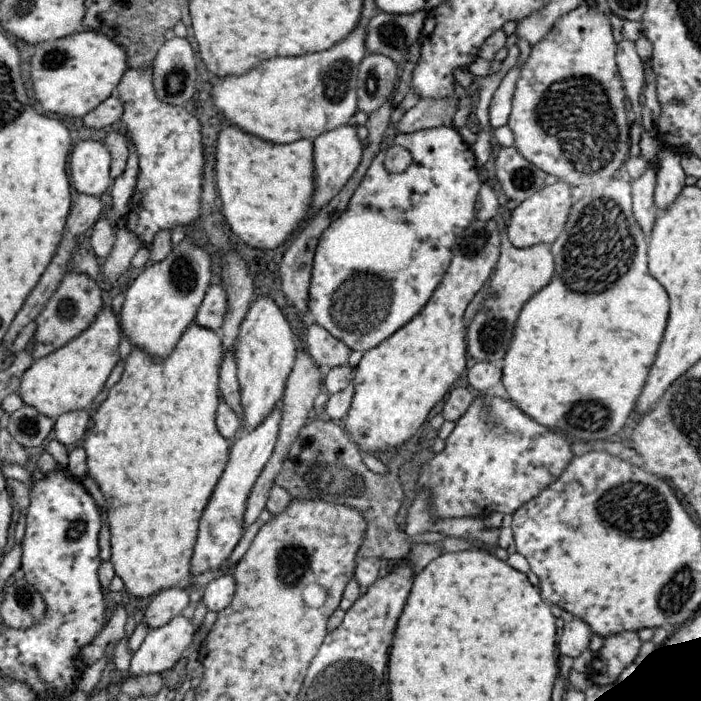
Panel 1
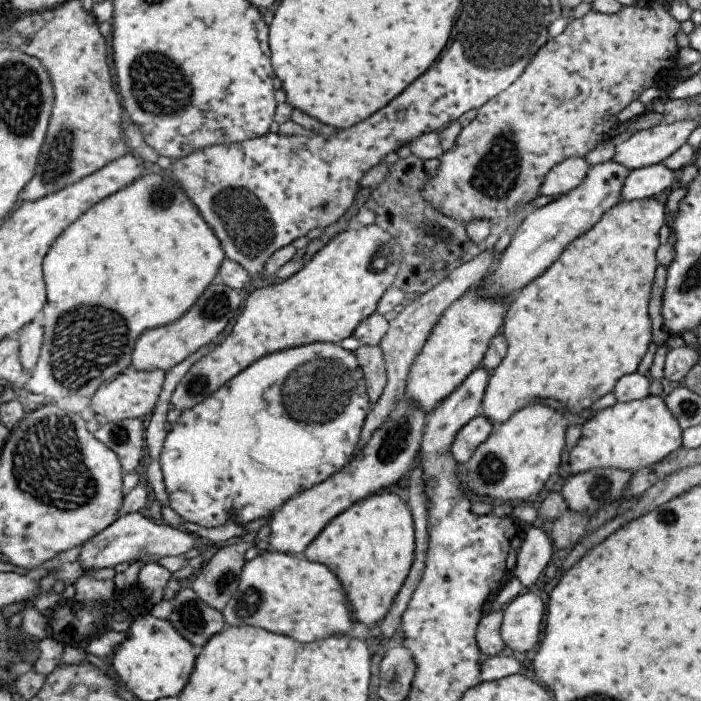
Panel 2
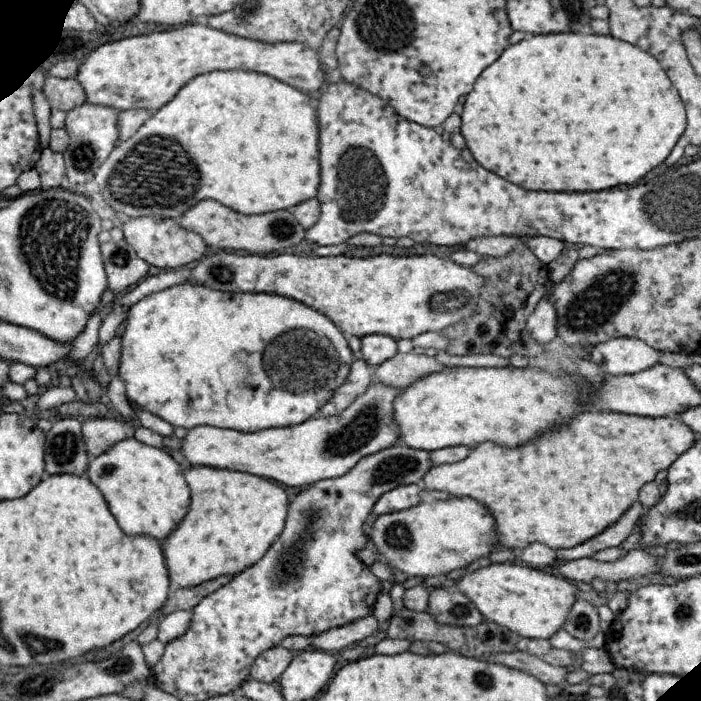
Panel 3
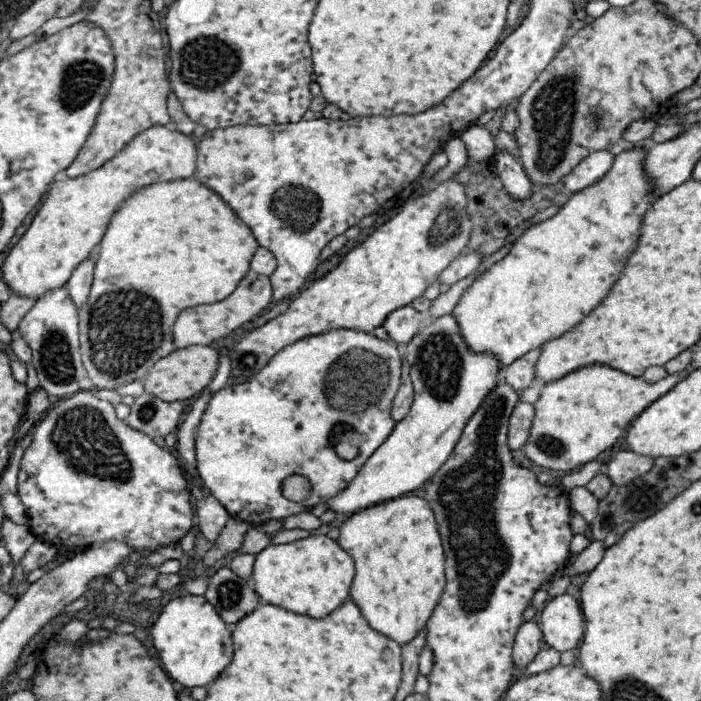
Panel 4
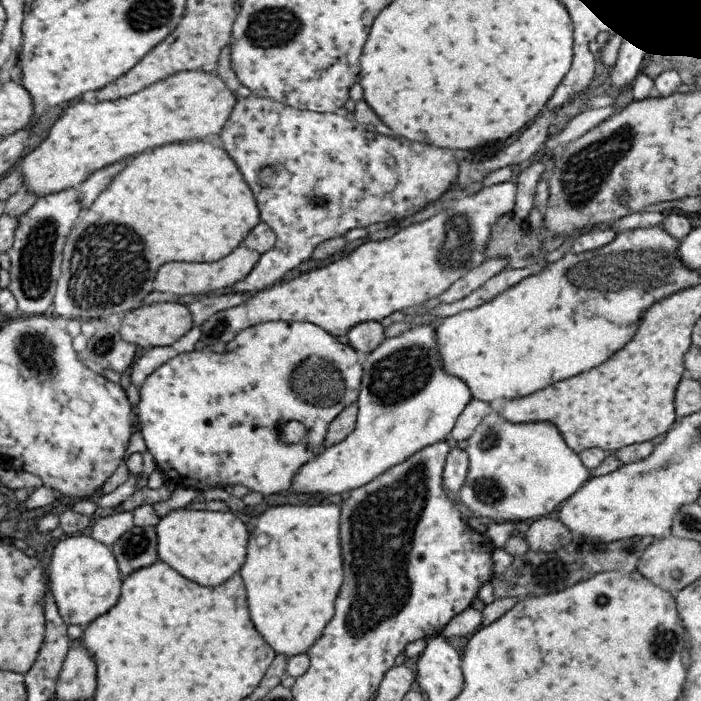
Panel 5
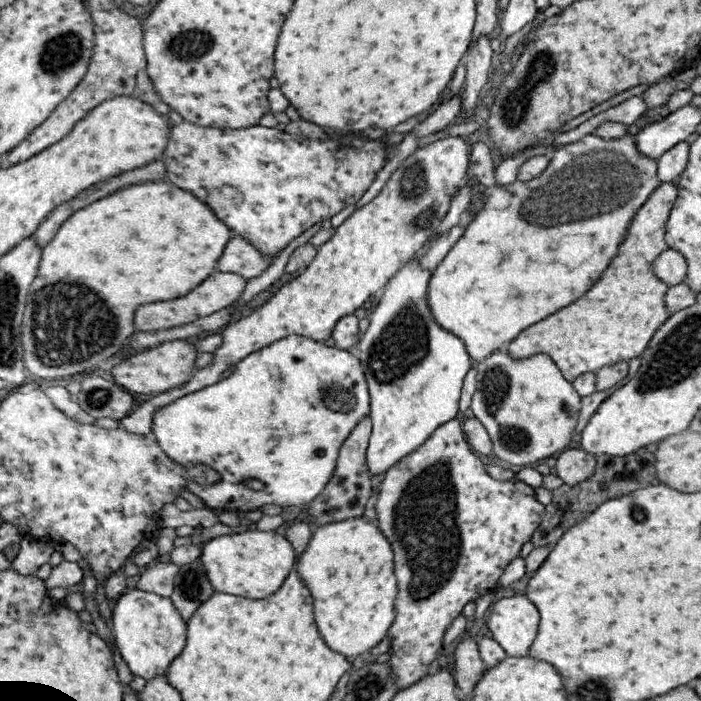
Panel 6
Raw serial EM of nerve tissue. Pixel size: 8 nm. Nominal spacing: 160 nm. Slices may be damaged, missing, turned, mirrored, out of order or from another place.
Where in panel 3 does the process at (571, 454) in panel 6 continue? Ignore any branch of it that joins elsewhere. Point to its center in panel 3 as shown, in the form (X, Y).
(452, 608)

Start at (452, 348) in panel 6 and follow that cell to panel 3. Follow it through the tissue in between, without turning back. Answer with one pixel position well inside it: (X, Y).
(323, 446)

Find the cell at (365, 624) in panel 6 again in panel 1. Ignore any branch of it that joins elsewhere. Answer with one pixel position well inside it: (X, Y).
(266, 188)

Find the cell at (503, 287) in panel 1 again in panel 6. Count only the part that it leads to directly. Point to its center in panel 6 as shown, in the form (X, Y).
(219, 291)

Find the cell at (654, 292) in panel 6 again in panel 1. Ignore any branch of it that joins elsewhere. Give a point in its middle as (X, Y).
(155, 451)

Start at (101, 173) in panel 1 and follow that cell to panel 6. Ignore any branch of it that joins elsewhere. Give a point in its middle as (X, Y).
(513, 621)

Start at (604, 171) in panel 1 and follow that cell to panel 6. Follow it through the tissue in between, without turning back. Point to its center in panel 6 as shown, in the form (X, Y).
(57, 478)

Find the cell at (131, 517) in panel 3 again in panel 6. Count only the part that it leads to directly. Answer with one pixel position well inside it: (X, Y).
(253, 564)

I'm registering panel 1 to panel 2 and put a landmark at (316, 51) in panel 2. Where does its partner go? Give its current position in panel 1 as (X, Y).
(502, 611)

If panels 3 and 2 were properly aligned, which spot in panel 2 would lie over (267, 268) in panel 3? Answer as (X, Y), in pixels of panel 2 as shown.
(234, 342)

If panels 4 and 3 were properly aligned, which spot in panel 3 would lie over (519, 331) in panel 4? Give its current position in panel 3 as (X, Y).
(461, 427)

